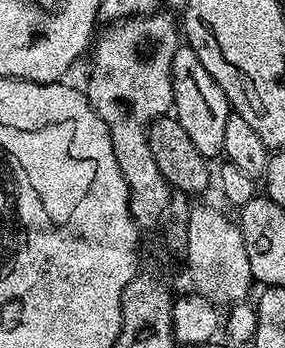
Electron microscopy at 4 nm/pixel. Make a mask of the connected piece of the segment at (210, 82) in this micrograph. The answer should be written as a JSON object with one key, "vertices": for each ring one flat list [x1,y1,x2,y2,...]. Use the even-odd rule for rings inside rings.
{"vertices":[[187,44,180,45,174,52,172,110,178,124,182,124,186,136,190,136,194,148,198,148,198,152,202,152,204,158,215,160,216,157,219,159,223,155,226,144,226,120,230,113,228,97,226,92,222,92,214,76,210,76,210,72,202,68,202,60,198,60,196,53]]}

